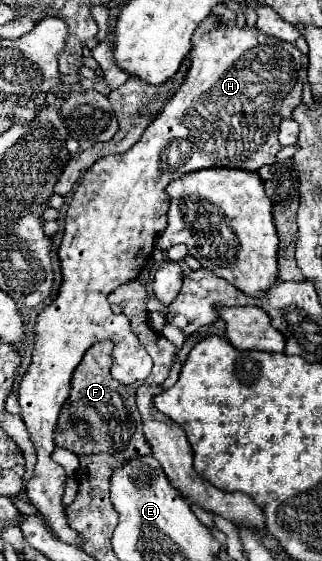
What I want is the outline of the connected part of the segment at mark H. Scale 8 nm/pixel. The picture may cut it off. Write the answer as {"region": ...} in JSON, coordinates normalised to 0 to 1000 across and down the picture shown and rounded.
{"region":[[[649,30],[637,34],[606,62],[599,62],[599,91],[593,91],[593,116],[587,116],[587,127],[575,134],[575,144],[568,152],[556,155],[556,162],[512,184],[512,191],[481,205],[481,212],[469,216],[469,223],[450,230],[444,244],[394,269],[394,273],[376,273],[376,276],[332,276],[326,283],[307,283],[295,294],[283,294],[270,301],[270,308],[258,312],[258,319],[245,323],[239,330],[239,340],[214,362],[214,373],[208,373],[208,383],[202,383],[202,412],[196,412],[196,430],[183,437],[183,462],[189,462],[189,483],[196,483],[196,504],[189,504],[189,515],[183,515],[183,526],[177,533],[140,547],[121,565],[115,565],[115,579],[109,579],[109,594],[115,594],[115,604],[109,604],[109,622],[102,622],[102,643],[90,651],[90,658],[78,661],[65,683],[59,683],[59,722],[65,722],[65,747],[78,750],[78,761],[90,768],[90,779],[115,800],[115,829],[109,829],[109,840],[102,840],[102,850],[90,854],[84,861],[84,886],[90,893],[115,904],[115,911],[134,918],[134,925],[146,929],[146,936],[171,947],[171,954],[202,964],[202,968],[220,968],[220,971],[245,971],[245,957],[233,947],[214,943],[208,936],[208,925],[202,925],[202,907],[196,907],[196,897],[189,897],[189,886],[196,886],[196,875],[202,875],[202,857],[208,857],[208,847],[196,840],[196,832],[183,825],[171,825],[158,818],[158,807],[171,800],[171,786],[165,786],[165,775],[171,775],[171,761],[177,761],[177,747],[183,747],[183,733],[189,733],[189,722],[196,715],[214,708],[214,697],[220,697],[220,672],[227,672],[227,661],[233,654],[245,651],[245,643],[258,640],[264,626],[301,611],[301,608],[320,608],[320,604],[351,604],[357,608],[357,626],[348,629],[348,652],[345,668],[354,676],[376,684],[401,686],[425,683],[425,679],[444,679],[463,672],[469,665],[469,654],[475,654],[475,643],[469,636],[457,633],[457,626],[432,615],[419,594],[407,590],[401,583],[401,569],[388,561],[357,561],[332,540],[332,526],[376,504],[394,504],[401,497],[419,497],[432,487],[438,487],[438,476],[450,469],[450,462],[469,455],[475,440],[481,440],[481,422],[506,412],[506,405],[519,405],[519,369],[525,369],[525,348],[519,348],[519,330],[537,323],[537,319],[556,319],[562,312],[581,312],[593,305],[618,305],[618,301],[649,301],[649,298],[711,298],[711,301],[755,301],[755,305],[798,305],[811,301],[817,294],[842,294],[854,291],[854,280],[860,273],[873,269],[873,255],[854,241],[854,234],[866,234],[866,191],[879,187],[879,176],[891,173],[891,166],[904,162],[904,155],[922,148],[929,141],[929,123],[941,119],[941,98],[935,91],[904,80],[904,77],[885,77],[873,70],[854,70],[854,66],[829,66],[817,62],[804,52],[792,48],[699,48],[699,45],[680,45],[668,48],[668,41],[680,37],[680,30]]]}

